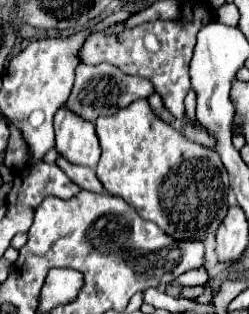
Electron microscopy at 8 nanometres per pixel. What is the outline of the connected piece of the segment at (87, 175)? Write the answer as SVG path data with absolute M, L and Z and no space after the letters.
M58 157L56 163L58 163L58 167L60 167L78 187L82 187L82 189L86 189L86 191L92 191L92 193L104 193L102 183L100 183L98 177L94 175L94 171L90 171L88 167L72 165L72 163L68 163L68 161L62 159L62 157Z

